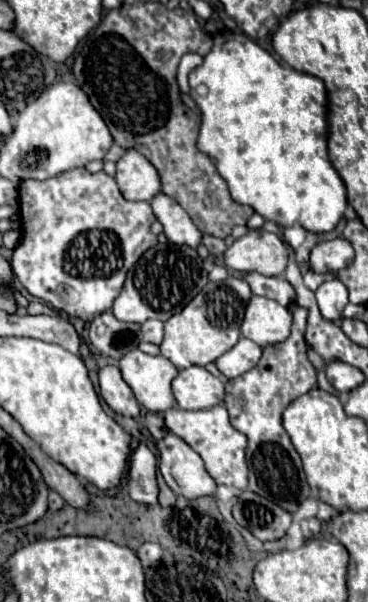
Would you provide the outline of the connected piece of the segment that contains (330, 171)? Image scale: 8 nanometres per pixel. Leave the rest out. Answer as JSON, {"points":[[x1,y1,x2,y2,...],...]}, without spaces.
{"points":[[225,31,215,37,215,45,203,65,189,75,189,85,191,97,201,109,197,147,209,155,219,175,227,181,231,197,253,207,263,219,275,221,279,227,297,223,311,233,333,231,347,209,347,193,327,157,329,101,323,81,281,65,241,31]]}

